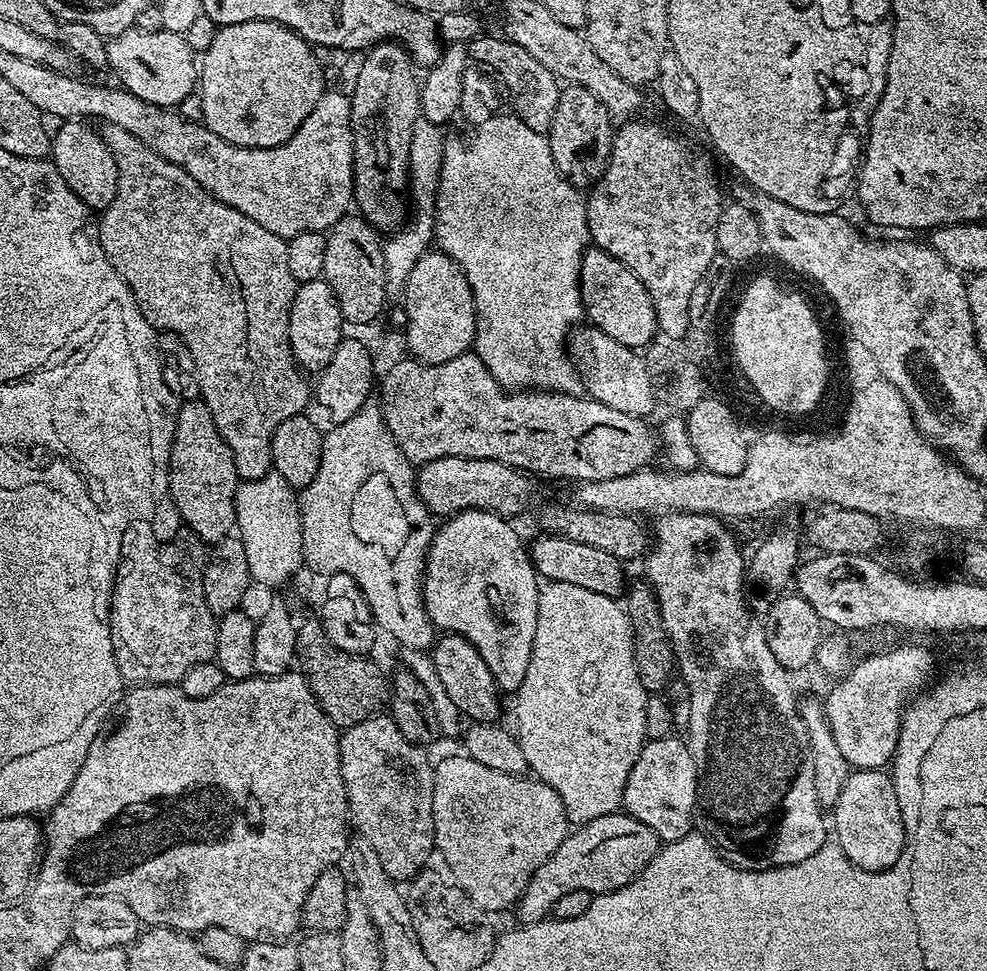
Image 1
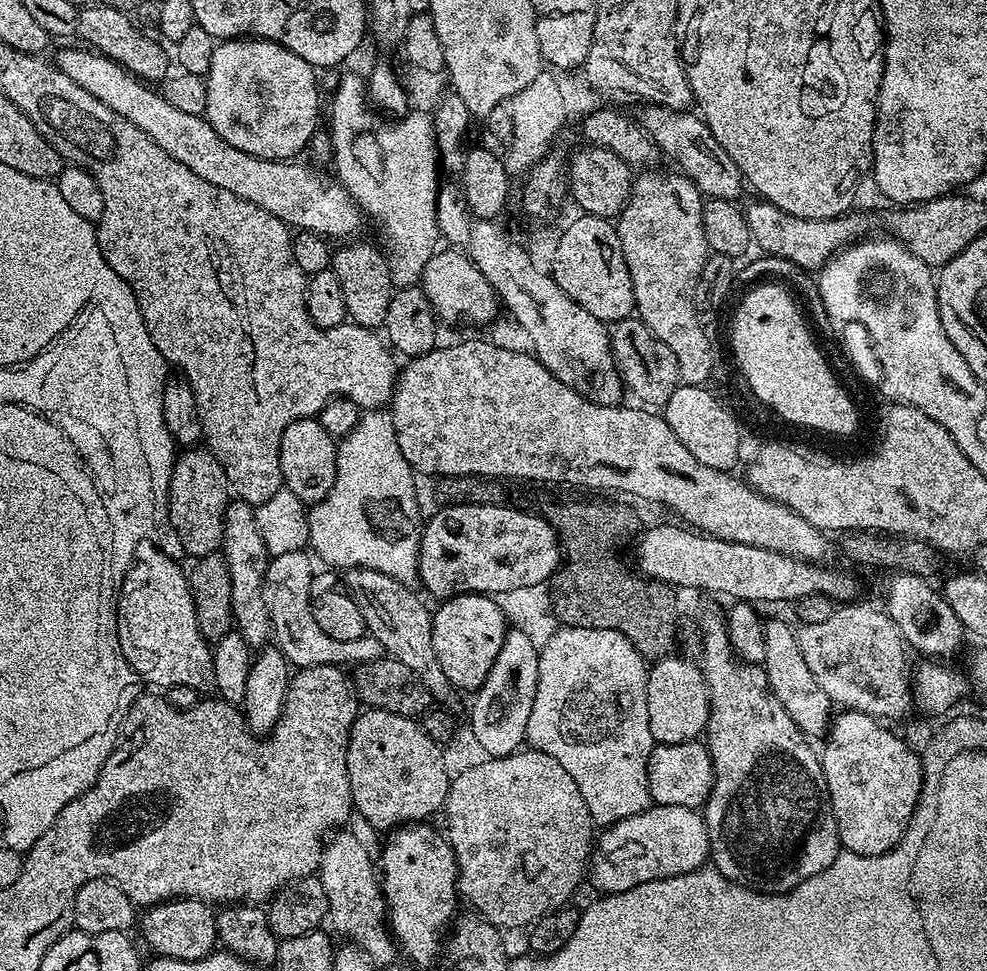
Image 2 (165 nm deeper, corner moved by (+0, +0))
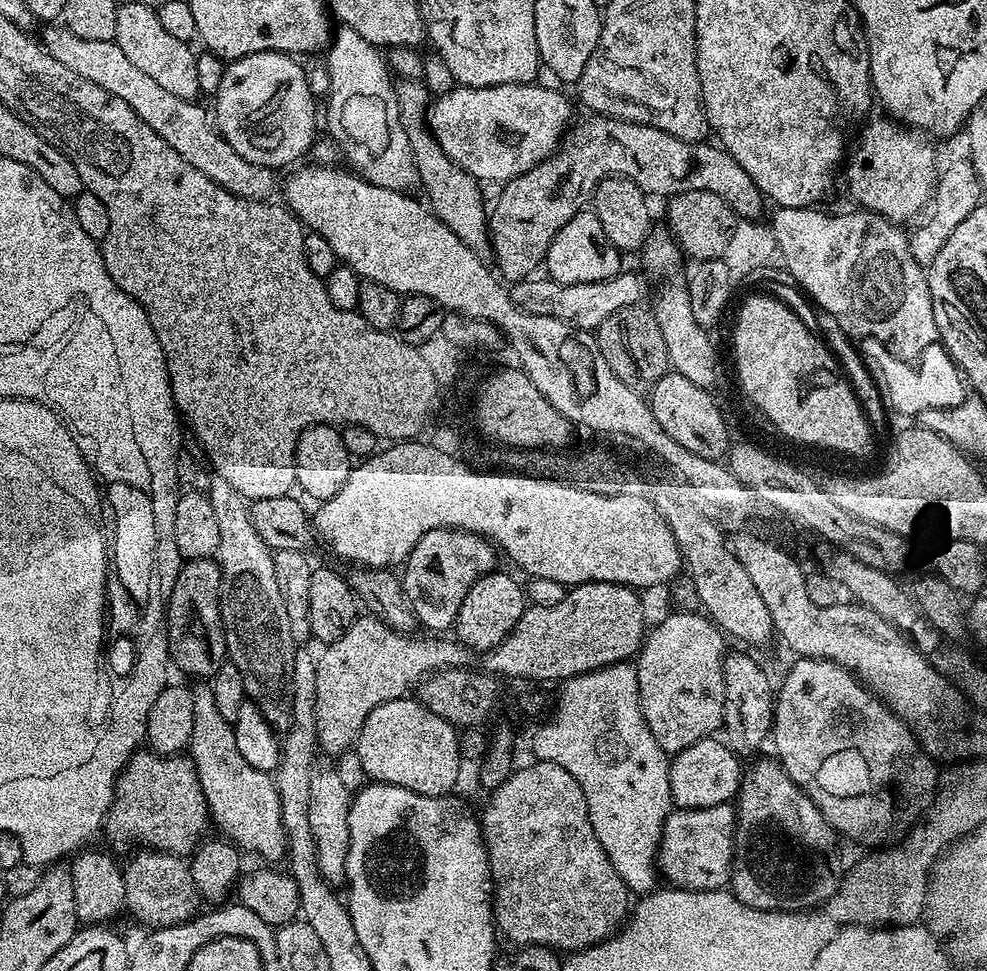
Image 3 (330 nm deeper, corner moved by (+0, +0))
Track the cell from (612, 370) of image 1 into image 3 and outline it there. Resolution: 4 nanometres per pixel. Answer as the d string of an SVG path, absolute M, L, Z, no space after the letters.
M397 79L396 101L398 114L402 122L402 130L406 130L406 138L410 142L410 150L416 158L416 179L419 187L424 187L423 195L432 213L446 226L466 242L476 253L484 254L489 251L490 237L488 234L489 213L484 212L484 196L480 193L481 185L466 170L458 167L449 156L438 146L432 129L428 126L428 96L427 83L419 80Z

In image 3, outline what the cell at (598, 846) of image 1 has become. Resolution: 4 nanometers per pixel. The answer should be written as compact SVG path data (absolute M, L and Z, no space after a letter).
M731 803L709 808L676 808L660 829L655 865L671 887L685 892L714 892L729 883L732 874L732 836L736 832L736 809Z

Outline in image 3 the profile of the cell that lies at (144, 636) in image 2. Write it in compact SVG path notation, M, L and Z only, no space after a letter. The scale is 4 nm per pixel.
M204 682L197 684L200 685L195 685L192 688L194 730L190 745L190 759L196 768L198 782L202 786L202 794L208 803L208 815L211 823L215 827L217 824L225 832L221 833L245 853L253 852L254 855L261 856L264 859L261 861L264 862L272 862L268 860L283 861L286 856L286 833L275 779L269 773L254 770L254 766L250 766L250 762L246 762L246 758L242 758L242 753L238 751L238 742L234 738L233 721L222 718L218 706L214 706L214 694L211 687Z

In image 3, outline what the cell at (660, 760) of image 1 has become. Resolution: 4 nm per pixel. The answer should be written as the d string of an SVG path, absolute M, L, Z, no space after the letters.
M720 738L699 740L694 746L686 746L686 750L671 757L668 765L673 805L676 808L709 808L729 803L739 791L742 779L739 763L736 753Z

